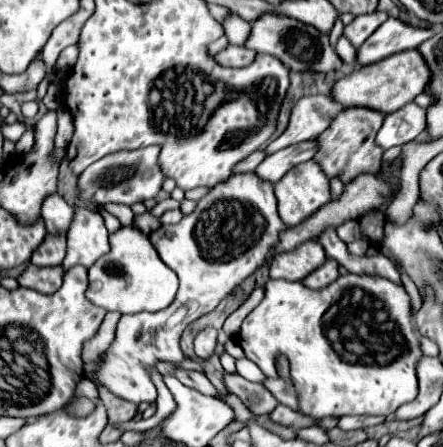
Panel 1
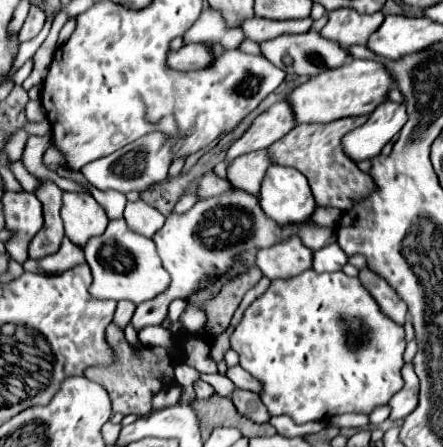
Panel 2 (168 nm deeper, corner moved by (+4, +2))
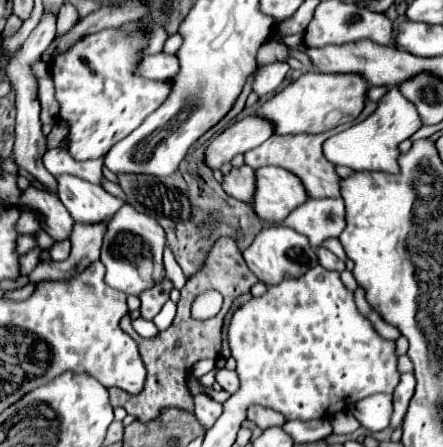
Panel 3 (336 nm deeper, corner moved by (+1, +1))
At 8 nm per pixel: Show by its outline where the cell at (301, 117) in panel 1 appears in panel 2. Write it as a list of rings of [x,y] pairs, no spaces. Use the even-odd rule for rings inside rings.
[[[289,101],[275,103],[265,113],[261,113],[253,125],[245,131],[241,139],[237,139],[227,151],[227,161],[233,161],[245,153],[265,149],[273,145],[277,139],[287,135],[295,127],[295,115]]]

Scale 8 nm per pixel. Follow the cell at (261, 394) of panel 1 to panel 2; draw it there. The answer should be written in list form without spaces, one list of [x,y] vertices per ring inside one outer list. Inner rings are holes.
[[[235,389],[231,395],[233,405],[237,407],[237,411],[249,419],[253,419],[255,423],[265,423],[269,421],[269,411],[265,409],[261,397],[253,391],[245,391],[245,389]]]

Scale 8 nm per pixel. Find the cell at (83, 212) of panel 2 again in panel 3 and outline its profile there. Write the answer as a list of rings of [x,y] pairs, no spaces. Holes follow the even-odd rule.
[[[72,174],[56,176],[58,196],[76,222],[102,222],[116,214],[124,200],[106,192],[100,184],[86,182]]]

